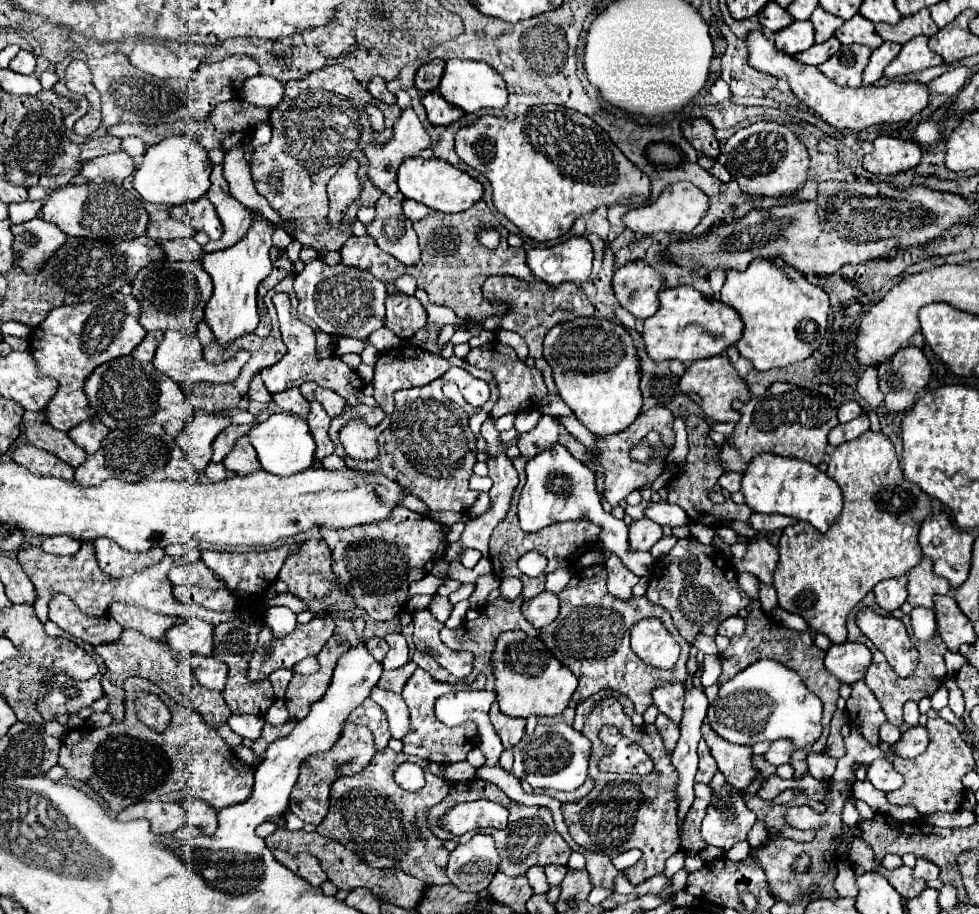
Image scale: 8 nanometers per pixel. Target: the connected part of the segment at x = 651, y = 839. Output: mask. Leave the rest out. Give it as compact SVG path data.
M614 697L602 699L600 705L594 707L594 711L588 715L586 725L582 729L582 735L592 741L592 757L600 757L600 739L598 731L604 725L614 725L620 729L622 735L632 737L634 743L646 749L650 757L654 757L654 771L650 775L630 775L628 779L616 779L614 773L602 773L598 765L588 767L588 775L596 781L594 789L576 803L564 803L562 813L566 819L566 825L570 829L572 839L582 845L588 851L612 851L614 855L628 851L630 847L638 847L642 851L640 861L636 865L624 870L624 873L632 885L638 885L658 873L662 873L664 863L670 855L674 855L680 849L680 837L678 837L678 825L676 825L676 809L674 809L674 787L678 781L678 773L672 767L670 755L666 755L664 743L656 727L634 727L630 717L622 713L620 703Z

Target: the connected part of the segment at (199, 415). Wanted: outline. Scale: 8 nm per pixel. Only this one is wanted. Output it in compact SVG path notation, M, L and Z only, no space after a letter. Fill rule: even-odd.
M194 411L192 421L178 435L176 439L178 447L182 449L184 457L194 465L198 473L202 473L204 467L210 463L214 437L228 425L230 425L230 419L226 417L212 417L210 413Z

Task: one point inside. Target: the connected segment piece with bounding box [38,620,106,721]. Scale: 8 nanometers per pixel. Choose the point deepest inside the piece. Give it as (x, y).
(66, 696)

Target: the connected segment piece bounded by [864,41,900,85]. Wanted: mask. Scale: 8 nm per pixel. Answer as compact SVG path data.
M888 41L882 43L878 49L874 49L872 57L870 57L870 63L864 69L864 85L874 85L882 77L886 65L898 55L898 51L900 51L900 45L898 43L888 43Z

